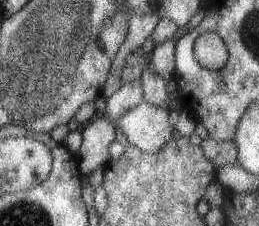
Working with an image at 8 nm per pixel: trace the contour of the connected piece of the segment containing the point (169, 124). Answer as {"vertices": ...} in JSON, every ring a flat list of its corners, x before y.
{"vertices":[[142,101,124,111,116,126,132,147,145,153,160,151,174,135,176,115,171,111]]}

